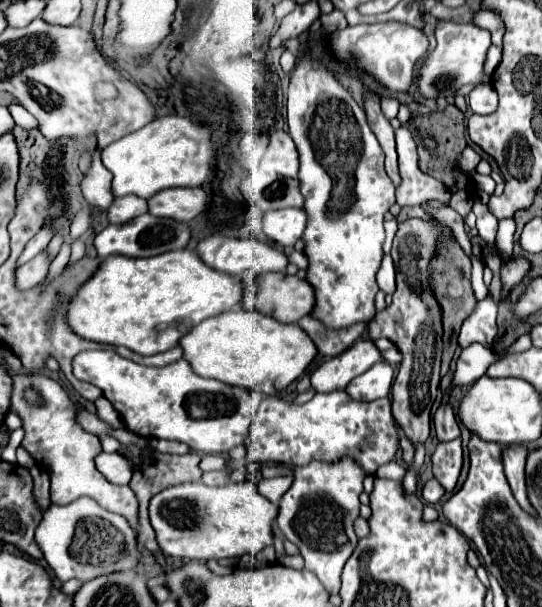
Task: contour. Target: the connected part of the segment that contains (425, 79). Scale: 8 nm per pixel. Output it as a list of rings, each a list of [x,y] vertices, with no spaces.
[[[438,19],[436,23],[436,49],[430,51],[424,61],[420,63],[420,69],[416,71],[416,87],[420,97],[424,99],[436,99],[436,97],[450,97],[460,87],[474,83],[490,83],[490,77],[484,75],[484,59],[486,51],[490,47],[490,31],[476,27],[474,23],[452,23]]]

